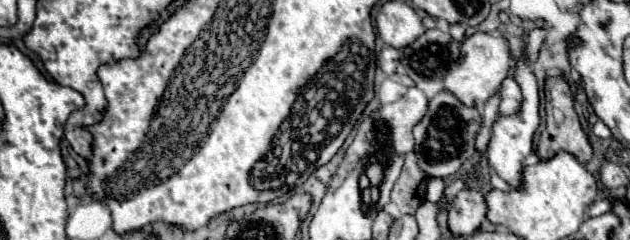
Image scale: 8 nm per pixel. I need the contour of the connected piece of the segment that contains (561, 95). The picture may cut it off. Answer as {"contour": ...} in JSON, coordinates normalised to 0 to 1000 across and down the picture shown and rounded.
{"contour":[[[868,321],[865,388],[875,388],[868,404],[868,538],[856,571],[856,596],[852,596],[852,621],[849,621],[852,654],[859,671],[868,671],[868,663],[881,654],[884,638],[897,629],[897,638],[906,638],[910,654],[916,654],[916,671],[922,671],[922,688],[932,688],[941,654],[941,621],[938,621],[938,596],[935,596],[932,563],[925,554],[925,529],[922,529],[916,471],[910,454],[903,354],[897,338],[890,338],[890,321]]]}

